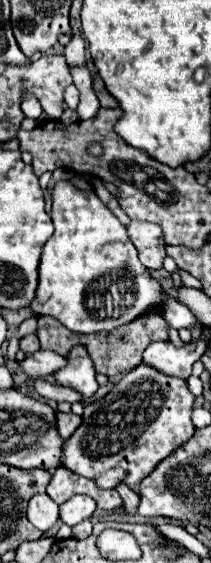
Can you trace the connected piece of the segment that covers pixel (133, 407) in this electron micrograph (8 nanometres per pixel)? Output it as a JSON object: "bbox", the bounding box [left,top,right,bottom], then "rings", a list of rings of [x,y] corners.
{"bbox":[63,364,195,492],"rings":[[[145,364],[137,366],[133,372],[127,372],[105,398],[85,406],[83,424],[63,444],[65,468],[69,468],[71,472],[81,474],[85,478],[93,478],[99,488],[115,488],[119,482],[125,482],[135,492],[139,492],[137,484],[163,458],[167,458],[175,448],[179,448],[183,442],[187,442],[193,436],[193,432],[195,432],[195,426],[191,422],[193,400],[195,400],[195,396],[189,392],[185,380],[163,376]]]}

